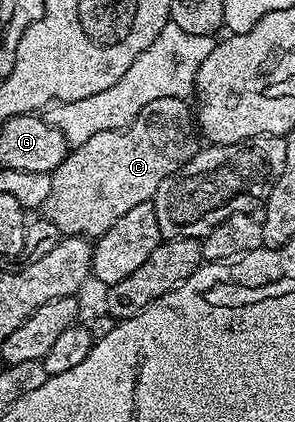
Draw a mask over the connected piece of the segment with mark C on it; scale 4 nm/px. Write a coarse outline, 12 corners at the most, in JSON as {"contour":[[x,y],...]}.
{"contour":[[184,97],[153,100],[53,170],[44,217],[100,238],[197,155]]}

